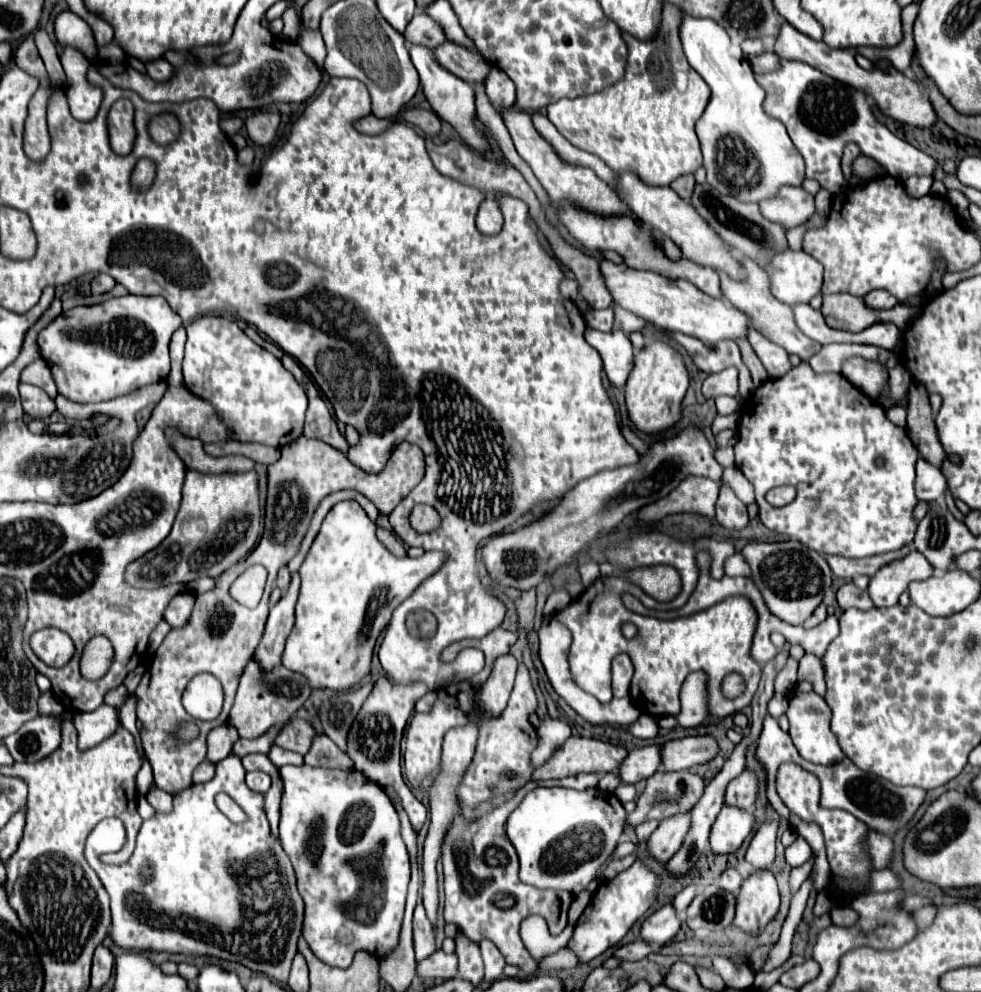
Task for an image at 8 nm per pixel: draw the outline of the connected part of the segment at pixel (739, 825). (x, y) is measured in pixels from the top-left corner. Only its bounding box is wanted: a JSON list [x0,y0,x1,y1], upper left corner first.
[711,804,755,854]

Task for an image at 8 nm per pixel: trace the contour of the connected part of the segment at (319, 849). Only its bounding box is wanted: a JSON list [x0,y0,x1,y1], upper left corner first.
[279,764,409,966]

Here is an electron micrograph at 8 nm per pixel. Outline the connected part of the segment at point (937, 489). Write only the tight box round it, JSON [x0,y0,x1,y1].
[917,456,947,500]

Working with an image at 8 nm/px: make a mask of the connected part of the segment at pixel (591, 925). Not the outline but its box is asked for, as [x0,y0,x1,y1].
[569,860,661,962]

